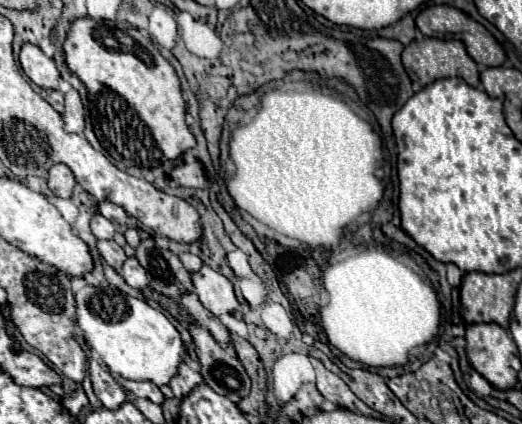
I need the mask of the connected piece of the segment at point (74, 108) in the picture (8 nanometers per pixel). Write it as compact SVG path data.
M72 88L66 94L66 106L64 106L64 130L68 133L82 134L85 128L85 116L87 110L80 94Z

